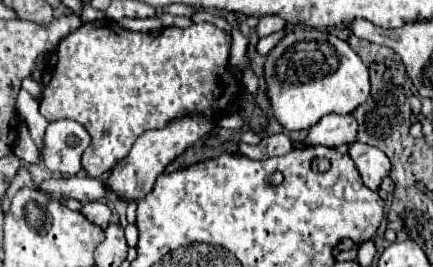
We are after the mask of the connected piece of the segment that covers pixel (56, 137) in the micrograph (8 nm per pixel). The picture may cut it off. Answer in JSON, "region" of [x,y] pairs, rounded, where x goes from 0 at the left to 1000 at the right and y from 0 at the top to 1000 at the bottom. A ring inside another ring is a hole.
{"region":[[[132,449],[109,472],[99,607],[113,637],[132,637],[145,659],[173,659],[187,644],[187,588],[206,551],[210,513],[203,494],[169,449]],[[173,509],[182,536],[157,539],[157,517]]]}

